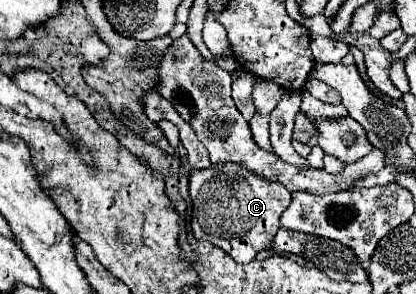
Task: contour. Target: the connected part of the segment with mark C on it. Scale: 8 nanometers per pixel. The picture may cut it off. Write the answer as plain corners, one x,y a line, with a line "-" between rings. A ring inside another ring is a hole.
225,164
225,166
209,166
205,170
193,170
189,178
189,194
193,200
191,210
191,228
195,238
203,238
219,248
223,248
235,262
251,262
257,252
271,248
273,236
279,230
279,216
291,204
291,194
279,182
271,182
265,178
255,176
253,172
241,168
239,164

